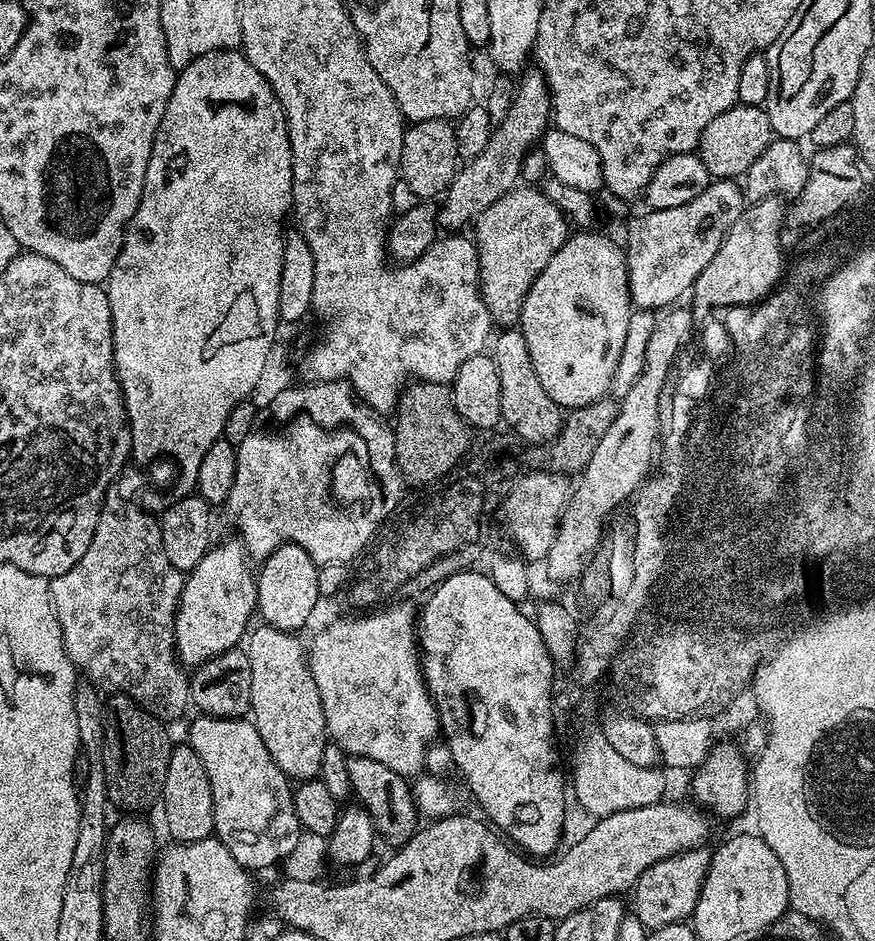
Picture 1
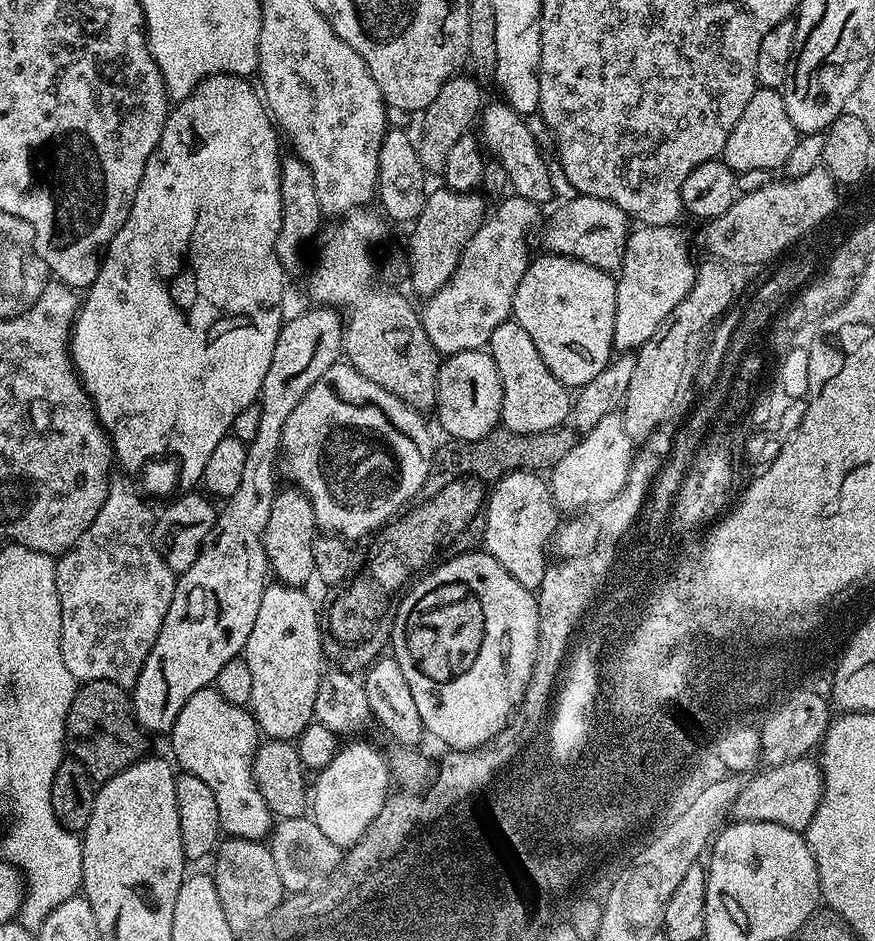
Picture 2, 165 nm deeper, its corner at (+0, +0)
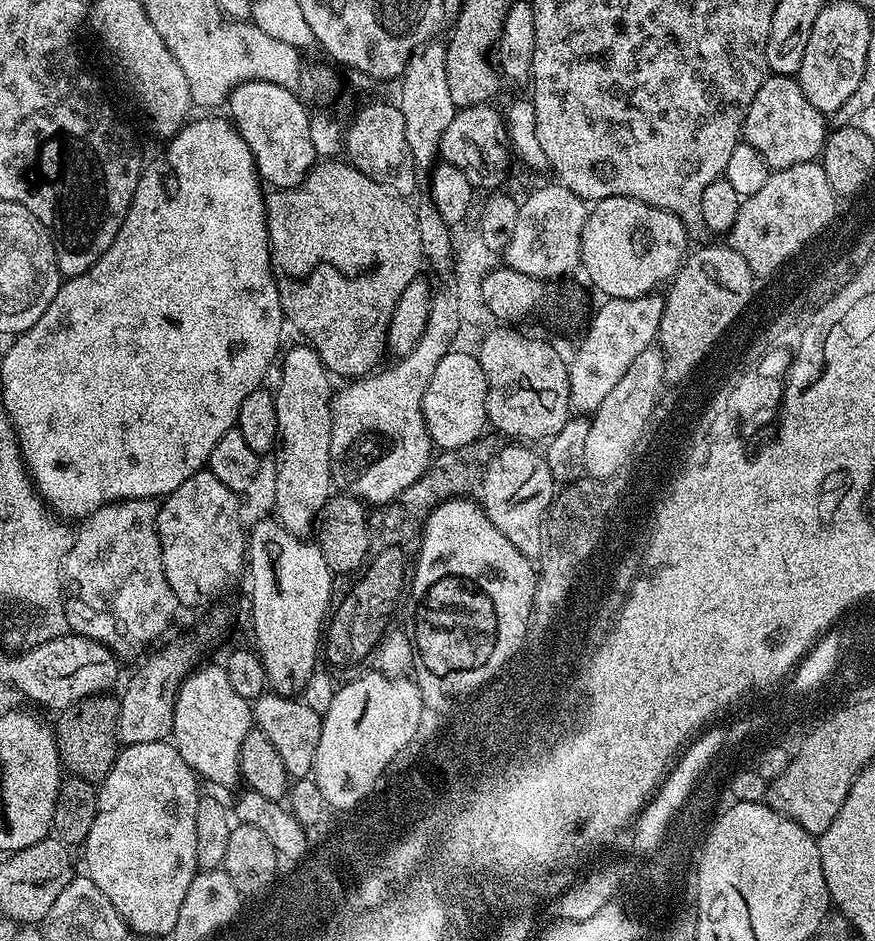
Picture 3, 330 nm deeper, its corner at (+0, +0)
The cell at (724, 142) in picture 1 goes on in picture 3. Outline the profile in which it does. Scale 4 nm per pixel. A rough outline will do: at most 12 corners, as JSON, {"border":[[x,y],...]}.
{"border":[[765,75],[743,143],[772,170],[813,163],[829,131],[796,76]]}

